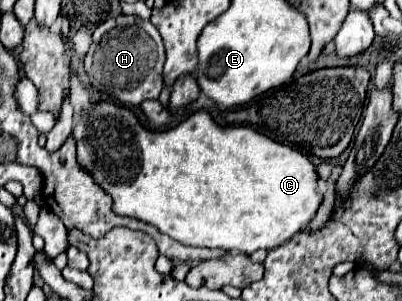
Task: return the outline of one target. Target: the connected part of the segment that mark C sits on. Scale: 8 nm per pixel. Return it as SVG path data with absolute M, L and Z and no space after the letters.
M99 100L91 106L89 114L87 114L87 120L81 118L75 128L73 128L73 138L77 140L77 162L81 164L81 168L85 168L85 172L89 172L93 176L93 180L97 180L97 184L101 184L101 188L105 188L105 192L109 192L109 196L113 198L113 212L119 214L119 216L129 216L129 218L137 218L137 220L143 220L147 224L153 224L155 228L159 228L163 234L179 240L181 244L187 244L187 246L199 246L199 248L221 248L225 252L243 252L243 254L251 254L259 248L265 248L265 250L271 250L271 248L277 248L281 244L285 244L293 234L297 234L301 228L305 228L311 218L315 216L323 196L317 192L317 172L315 172L315 166L313 162L285 146L285 144L279 144L279 142L273 142L271 138L259 134L257 130L249 128L249 126L219 126L211 116L209 112L205 110L199 110L195 114L191 114L187 120L183 120L179 126L175 128L169 128L169 130L163 130L163 132L153 132L153 130L147 130L143 128L143 124L139 122L137 114L125 106L119 106L115 102L109 102L109 100Z

